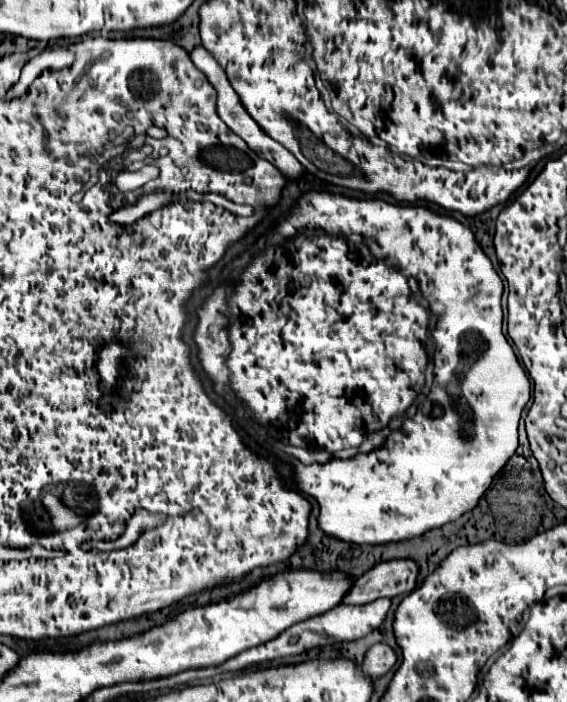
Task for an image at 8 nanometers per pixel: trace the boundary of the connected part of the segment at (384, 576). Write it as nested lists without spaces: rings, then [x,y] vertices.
[[[393,559],[375,565],[365,575],[357,577],[353,589],[345,595],[343,603],[361,605],[379,597],[397,597],[411,593],[417,587],[419,565],[411,559]]]

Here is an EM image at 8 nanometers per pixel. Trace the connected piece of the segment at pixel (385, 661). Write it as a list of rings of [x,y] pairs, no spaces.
[[[377,643],[367,651],[363,661],[363,671],[369,673],[371,677],[381,677],[395,663],[397,663],[397,653],[387,643]]]

